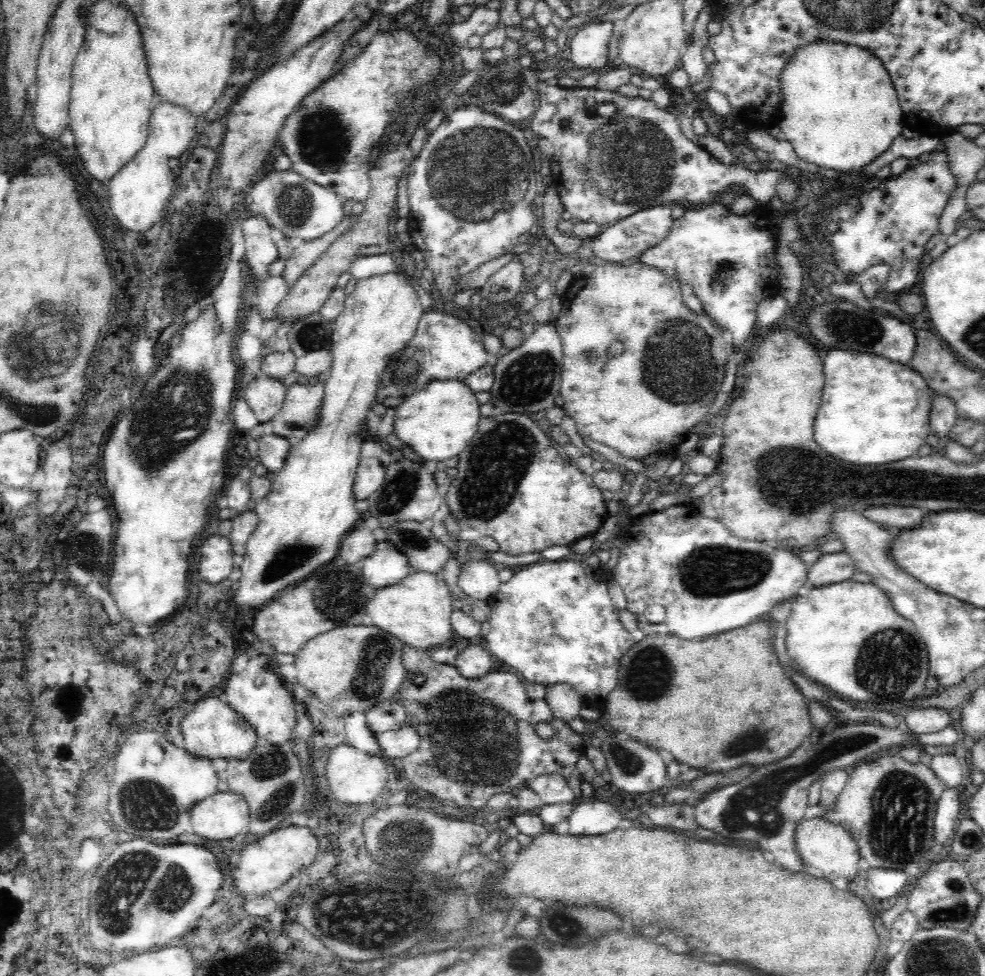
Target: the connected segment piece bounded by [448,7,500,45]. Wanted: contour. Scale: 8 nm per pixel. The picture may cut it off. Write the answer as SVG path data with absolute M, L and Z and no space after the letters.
M477 8L472 16L462 23L450 26L448 34L460 45L466 45L469 37L484 37L488 35L498 24L499 13L496 9Z

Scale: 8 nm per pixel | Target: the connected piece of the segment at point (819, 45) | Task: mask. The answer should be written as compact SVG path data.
M815 41L799 47L786 63L779 77L782 102L777 127L800 160L821 168L834 168L846 174L858 175L857 170L885 152L901 136L905 123L897 90L884 63L868 49L844 43Z

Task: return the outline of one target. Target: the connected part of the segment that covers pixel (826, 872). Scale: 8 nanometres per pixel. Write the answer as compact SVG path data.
M822 818L806 819L798 823L795 830L796 848L799 857L808 868L824 879L844 877L848 882L856 881L861 868L858 865L861 854L859 846L842 825Z

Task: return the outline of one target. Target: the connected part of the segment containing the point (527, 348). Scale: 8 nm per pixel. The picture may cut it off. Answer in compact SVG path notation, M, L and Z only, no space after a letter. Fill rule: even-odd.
M554 321L535 326L535 331L519 347L513 348L492 366L494 382L490 393L493 411L507 412L540 412L548 407L560 407L561 366L563 362L560 335Z

